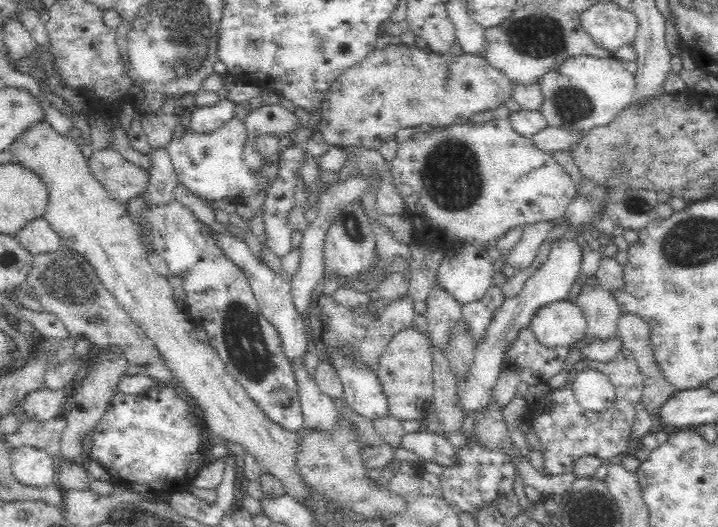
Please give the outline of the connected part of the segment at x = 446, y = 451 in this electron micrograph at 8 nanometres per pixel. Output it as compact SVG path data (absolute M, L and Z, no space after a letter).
M422 428L416 432L404 432L404 436L398 438L397 449L408 450L424 461L432 461L438 465L446 466L452 460L454 447L444 438L443 434L432 434Z

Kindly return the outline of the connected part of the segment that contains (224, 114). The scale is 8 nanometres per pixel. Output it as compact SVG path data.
M226 98L206 108L196 107L196 109L191 110L192 129L208 132L220 128L229 120L235 118L236 108L238 108L238 103Z

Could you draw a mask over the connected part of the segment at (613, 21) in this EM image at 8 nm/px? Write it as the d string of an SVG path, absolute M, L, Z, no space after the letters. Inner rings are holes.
M611 1L586 10L581 23L598 46L613 53L631 44L637 31L634 14L616 7Z

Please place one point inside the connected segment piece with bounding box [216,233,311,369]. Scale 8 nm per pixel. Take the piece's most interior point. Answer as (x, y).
(272, 294)

